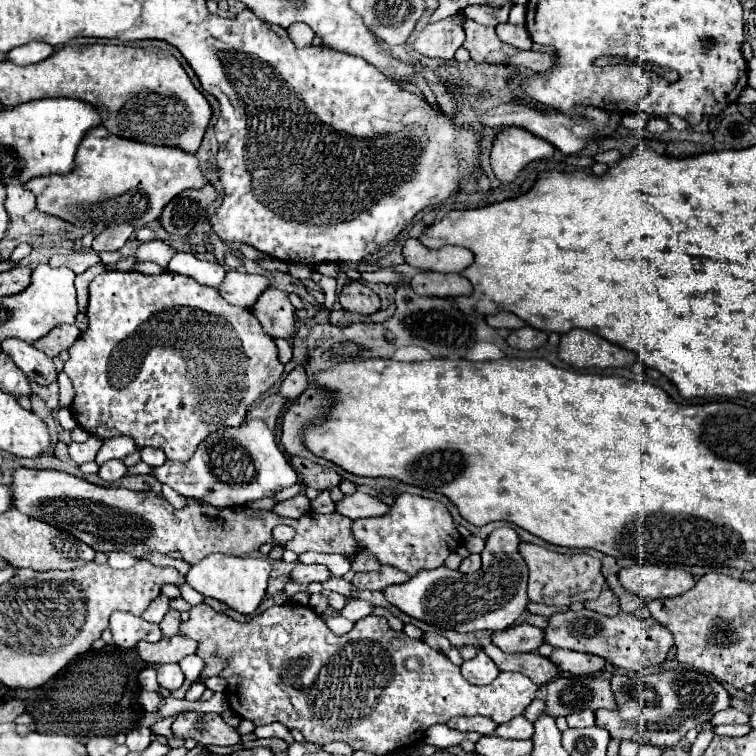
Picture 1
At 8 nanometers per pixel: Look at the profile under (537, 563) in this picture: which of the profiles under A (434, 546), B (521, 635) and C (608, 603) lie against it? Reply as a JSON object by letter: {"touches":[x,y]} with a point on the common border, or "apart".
{"A":"apart","B":"apart","C":{"touches":[597,597]}}

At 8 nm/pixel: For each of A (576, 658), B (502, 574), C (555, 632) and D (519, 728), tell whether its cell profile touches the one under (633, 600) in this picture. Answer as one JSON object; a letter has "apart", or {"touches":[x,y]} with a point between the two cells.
{"A":"apart","B":"apart","C":{"touches":[627,611]},"D":"apart"}

